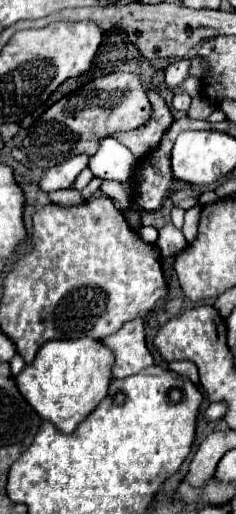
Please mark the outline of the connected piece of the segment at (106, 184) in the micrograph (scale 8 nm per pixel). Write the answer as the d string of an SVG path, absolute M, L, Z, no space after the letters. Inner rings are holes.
M103 180L103 182L101 182L101 192L103 192L105 196L109 196L109 198L113 198L113 200L121 202L121 210L131 208L131 200L127 198L127 194L123 192L123 188L121 188L121 184L119 184L119 182Z

